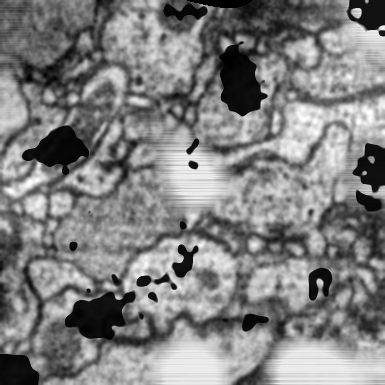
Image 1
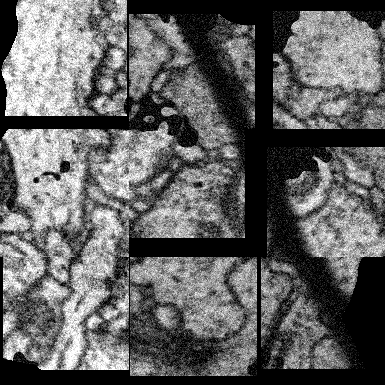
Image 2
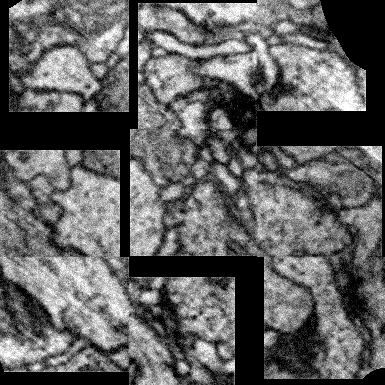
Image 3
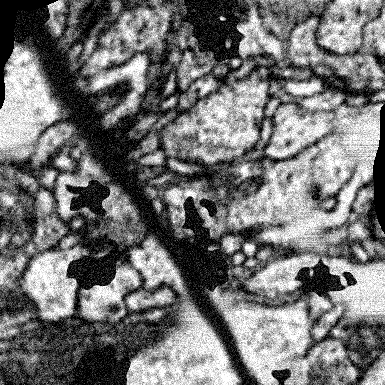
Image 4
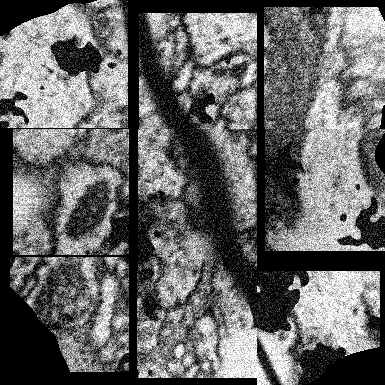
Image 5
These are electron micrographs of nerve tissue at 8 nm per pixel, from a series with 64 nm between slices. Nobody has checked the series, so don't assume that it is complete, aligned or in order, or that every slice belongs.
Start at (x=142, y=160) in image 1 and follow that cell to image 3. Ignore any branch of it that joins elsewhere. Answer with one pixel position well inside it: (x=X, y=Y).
(x=220, y=151)

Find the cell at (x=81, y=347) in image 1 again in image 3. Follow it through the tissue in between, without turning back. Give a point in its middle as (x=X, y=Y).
(x=29, y=154)

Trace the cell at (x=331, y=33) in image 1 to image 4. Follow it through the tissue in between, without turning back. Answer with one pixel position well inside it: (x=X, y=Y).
(x=359, y=0)

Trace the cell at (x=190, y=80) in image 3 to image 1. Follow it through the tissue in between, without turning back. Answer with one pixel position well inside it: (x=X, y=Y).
(x=61, y=203)

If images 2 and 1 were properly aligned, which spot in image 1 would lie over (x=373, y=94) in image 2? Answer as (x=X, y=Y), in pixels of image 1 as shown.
(x=23, y=62)

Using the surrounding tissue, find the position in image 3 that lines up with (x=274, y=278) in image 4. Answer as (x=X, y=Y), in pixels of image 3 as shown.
(x=142, y=333)

